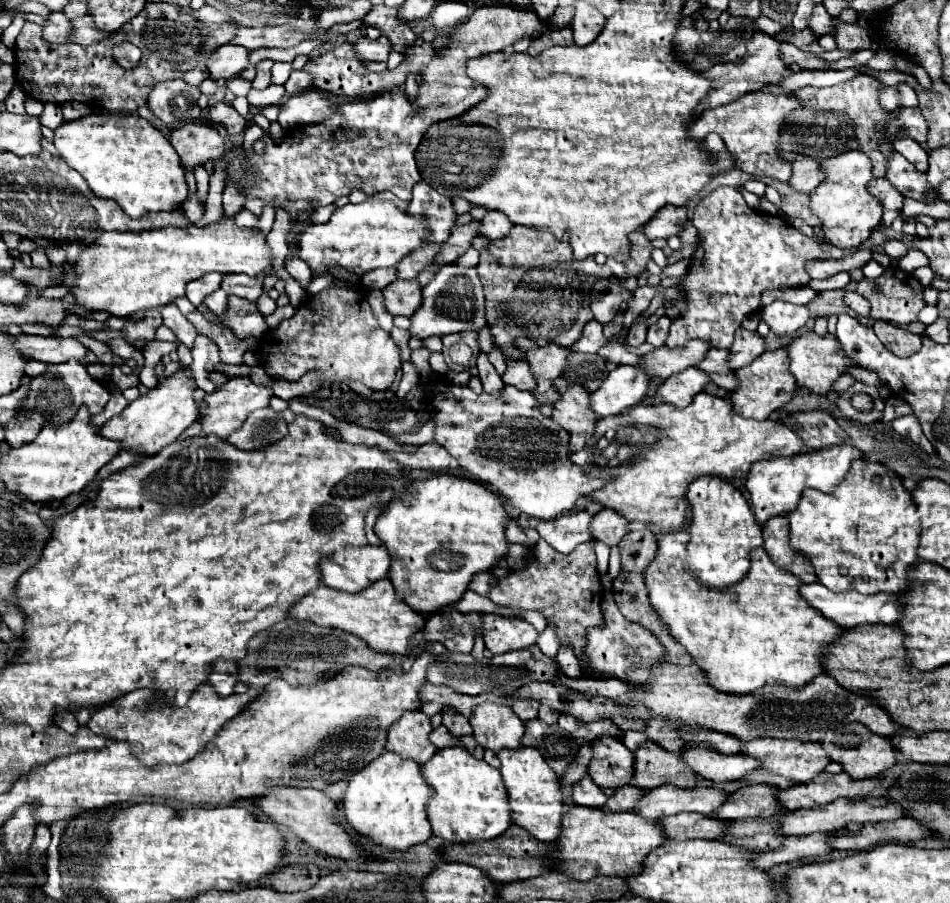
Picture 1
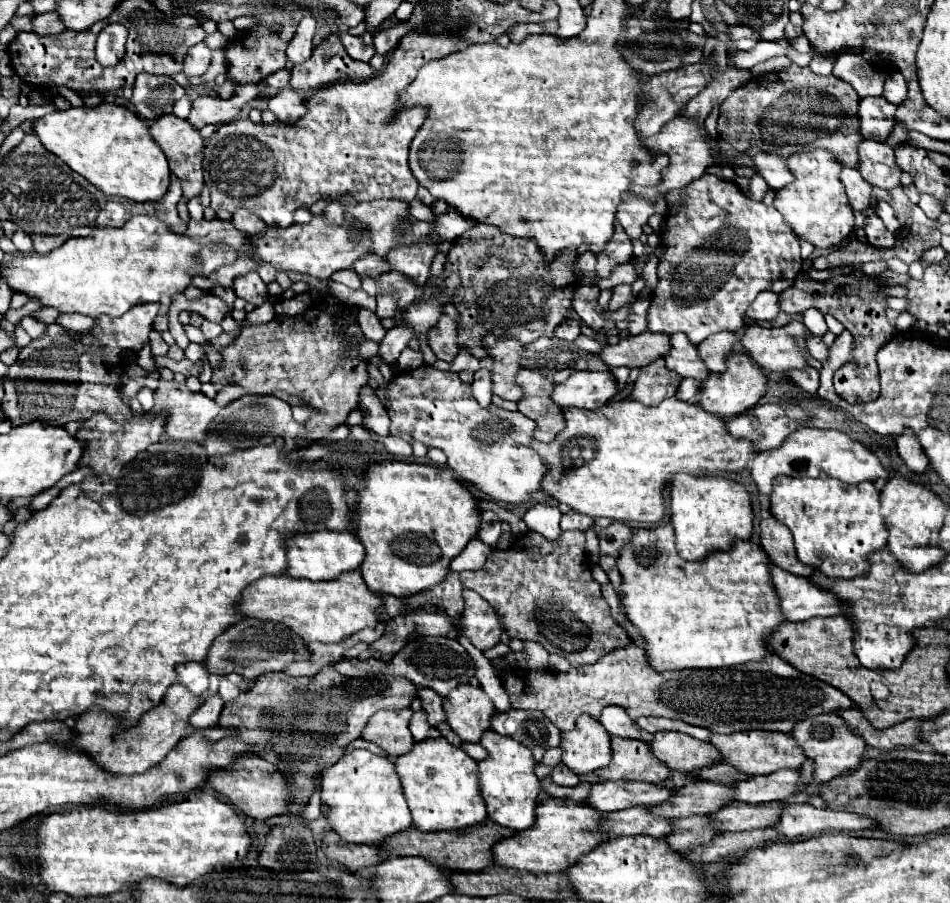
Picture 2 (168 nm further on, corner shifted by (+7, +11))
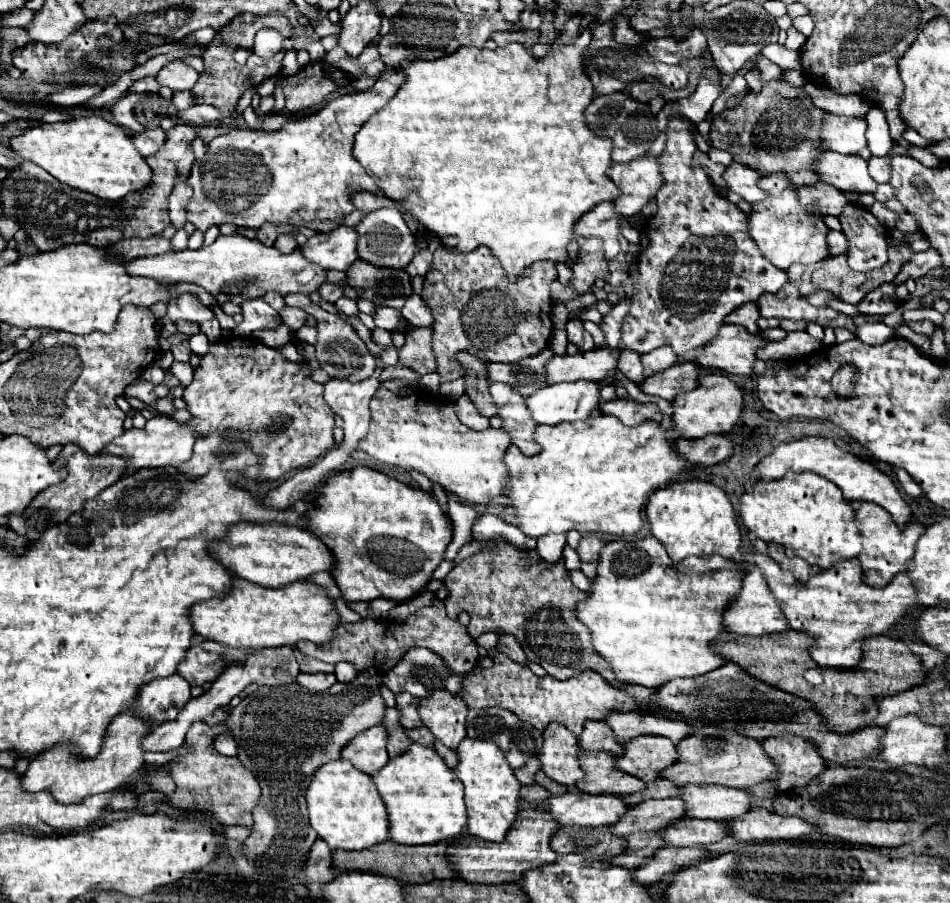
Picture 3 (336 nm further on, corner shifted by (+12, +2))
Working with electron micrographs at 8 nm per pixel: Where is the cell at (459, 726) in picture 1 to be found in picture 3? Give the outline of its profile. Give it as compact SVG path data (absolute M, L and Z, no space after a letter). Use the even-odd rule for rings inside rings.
M409 694L397 696L397 706L401 710L401 724L405 728L421 728L421 714L419 714L419 700Z

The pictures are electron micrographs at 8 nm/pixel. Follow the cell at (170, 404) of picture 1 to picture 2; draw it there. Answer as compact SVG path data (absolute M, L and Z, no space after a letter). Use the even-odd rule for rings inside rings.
M96 413L88 421L80 423L80 429L74 437L84 441L84 455L80 459L80 467L90 467L96 477L110 481L118 477L120 469L128 461L132 461L138 453L146 451L146 447L162 439L162 423L158 423L158 419L150 419L150 423L146 423L146 415L140 415L140 417L132 417L132 423L122 427L120 423L114 423L104 413Z

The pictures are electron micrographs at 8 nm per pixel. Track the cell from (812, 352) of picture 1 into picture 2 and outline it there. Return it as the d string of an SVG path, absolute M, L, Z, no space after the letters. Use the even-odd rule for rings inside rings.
M790 321L788 325L784 327L772 327L772 329L766 329L766 327L760 327L758 323L750 323L744 327L742 335L740 335L740 345L742 345L742 351L746 355L752 357L752 361L756 365L760 365L764 371L792 371L792 369L804 369L808 363L806 363L806 343L804 343L804 323L800 321Z

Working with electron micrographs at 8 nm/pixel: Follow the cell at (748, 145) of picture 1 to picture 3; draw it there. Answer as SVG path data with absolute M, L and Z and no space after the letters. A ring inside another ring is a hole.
M639 156L627 164L613 164L609 176L621 190L615 206L617 214L623 216L639 214L663 186L659 156Z

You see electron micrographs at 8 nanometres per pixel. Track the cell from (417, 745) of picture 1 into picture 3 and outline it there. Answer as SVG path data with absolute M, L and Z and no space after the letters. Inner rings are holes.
M383 724L369 728L367 732L361 732L355 736L341 752L341 758L349 760L353 766L357 766L365 774L375 774L381 770L383 764L387 764L387 728Z

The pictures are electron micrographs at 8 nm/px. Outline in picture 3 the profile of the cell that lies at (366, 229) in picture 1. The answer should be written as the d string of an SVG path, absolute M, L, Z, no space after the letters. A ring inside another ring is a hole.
M241 234L217 236L211 246L203 246L199 250L183 250L183 252L167 252L161 256L135 258L127 262L127 272L135 276L149 276L163 284L175 282L191 282L205 288L219 304L233 302L241 304L249 298L261 298L265 292L275 290L281 296L291 292L311 294L319 290L319 286L327 280L327 270L319 264L309 262L299 248L291 254L283 254L275 246L267 246L257 238L245 238Z

